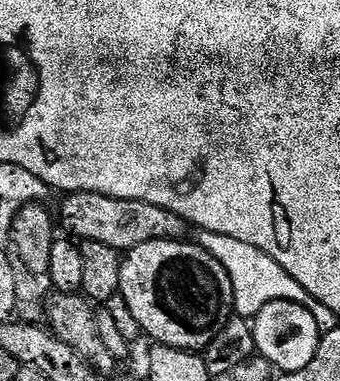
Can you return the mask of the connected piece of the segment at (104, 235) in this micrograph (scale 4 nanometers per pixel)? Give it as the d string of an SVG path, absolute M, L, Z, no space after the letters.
M72 191L64 199L67 200L63 203L62 230L64 227L68 236L85 243L101 241L101 245L109 245L109 249L126 253L137 249L137 245L145 245L145 241L183 241L188 238L189 224L177 217L177 213L161 209L161 205L149 205L145 201L129 201L88 191Z

